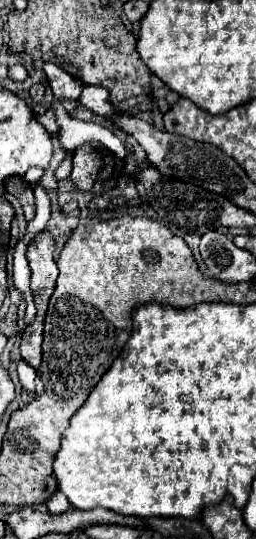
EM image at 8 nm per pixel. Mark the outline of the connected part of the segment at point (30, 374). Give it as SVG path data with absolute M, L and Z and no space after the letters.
M20 362L18 364L18 378L20 378L20 384L22 388L30 394L30 396L36 396L36 370L32 366L26 366L26 362Z

